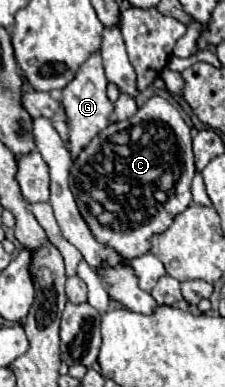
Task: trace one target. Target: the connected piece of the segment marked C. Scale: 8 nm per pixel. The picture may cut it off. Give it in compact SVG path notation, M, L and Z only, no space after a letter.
M154 95L136 111L134 117L122 123L112 123L92 139L92 143L78 155L70 169L70 189L76 197L82 217L92 229L92 235L100 243L114 247L124 259L134 259L148 253L150 237L170 227L174 215L192 203L190 185L194 173L196 169L188 125L166 99Z

